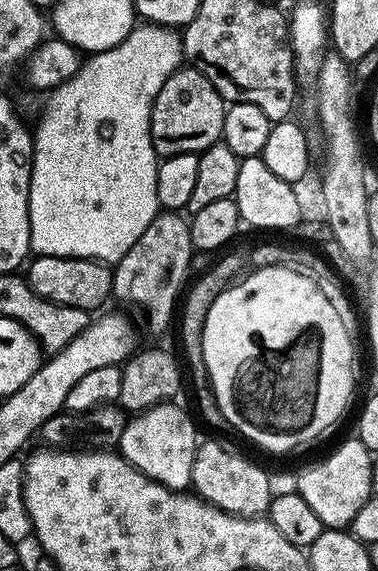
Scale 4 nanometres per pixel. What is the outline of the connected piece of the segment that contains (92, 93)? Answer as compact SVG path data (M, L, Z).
M144 22L134 27L116 48L89 55L67 82L51 89L40 125L34 128L32 185L28 199L33 253L119 262L130 246L142 238L160 208L156 193L158 157L150 130L152 107L162 86L181 67L183 56L179 31L163 24Z

